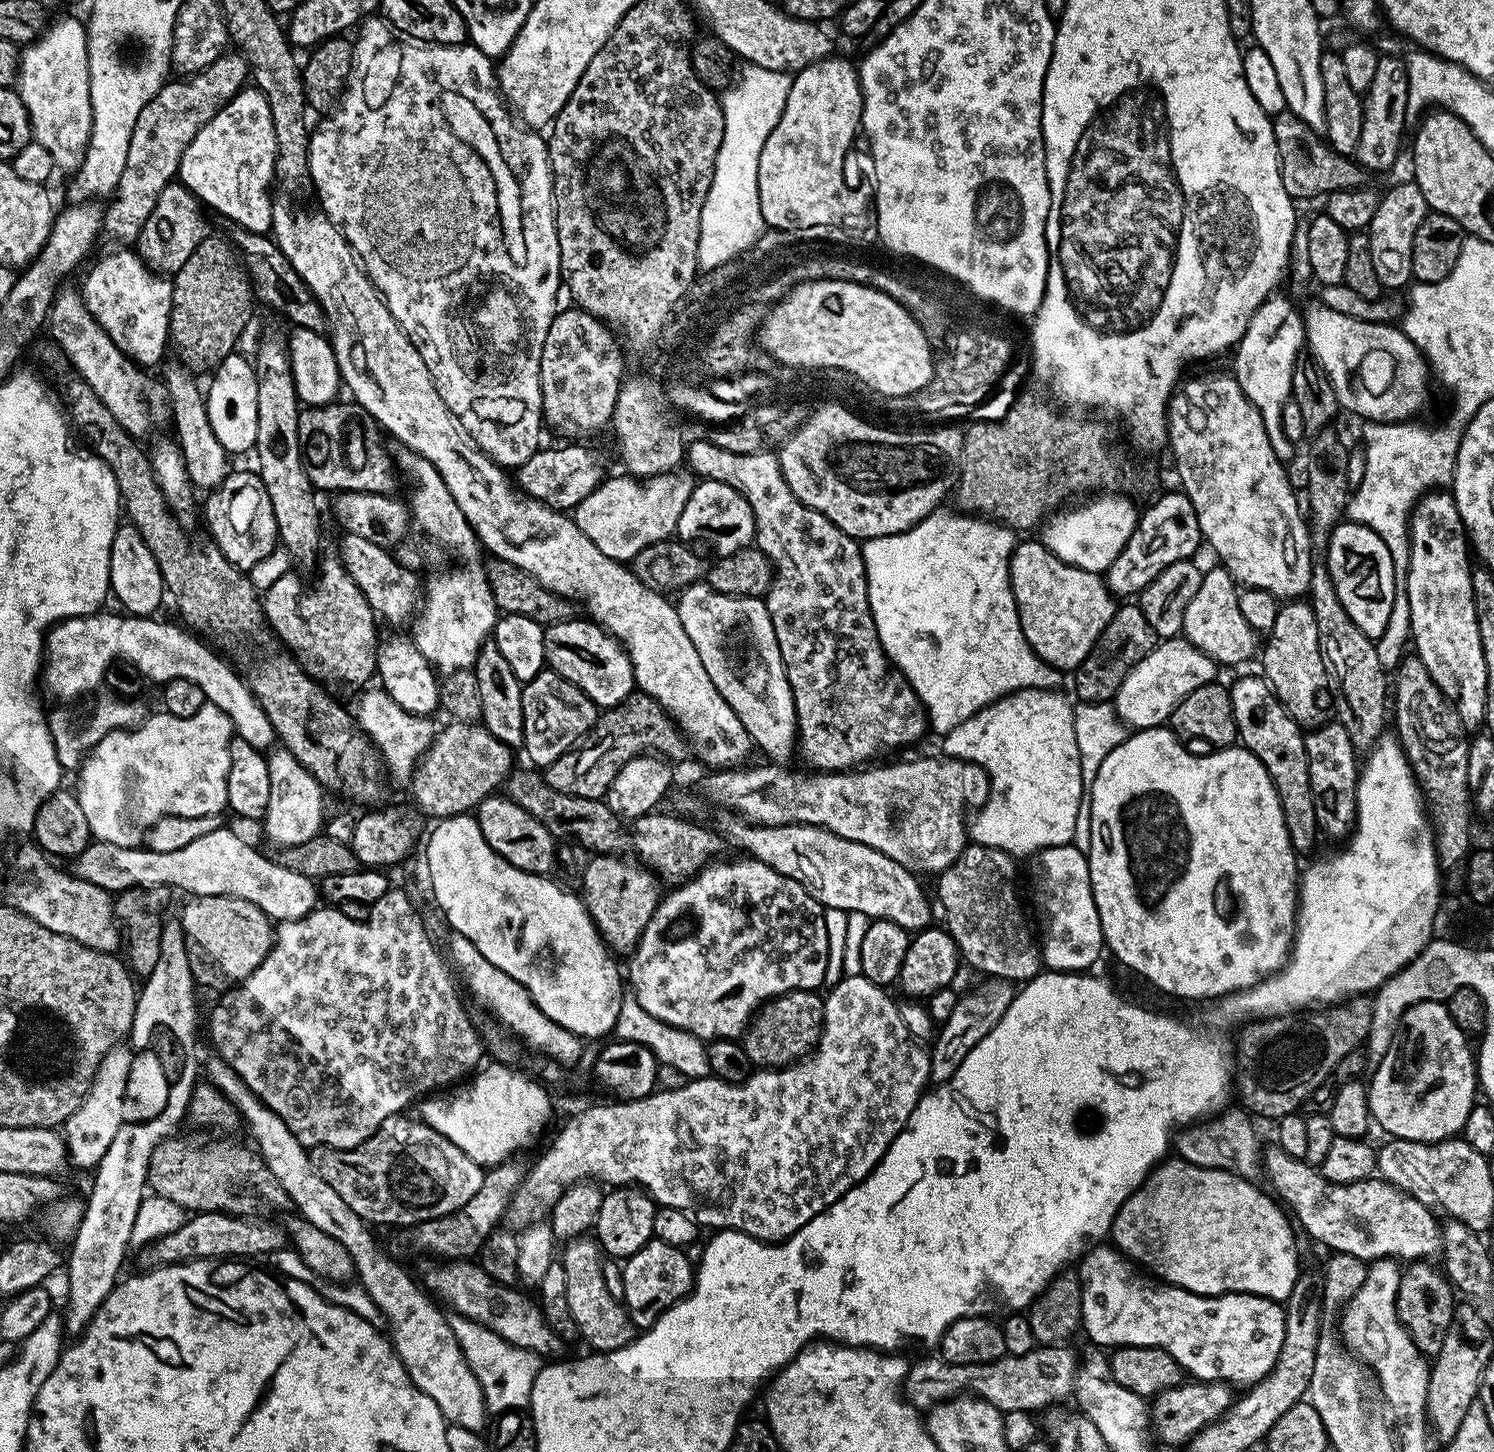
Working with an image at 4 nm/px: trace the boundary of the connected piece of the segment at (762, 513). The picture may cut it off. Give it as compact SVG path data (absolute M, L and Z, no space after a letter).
M692 440L686 448L686 464L697 477L740 489L750 510L758 513L754 544L772 563L772 585L768 587L766 603L770 622L774 622L778 650L782 650L782 662L790 678L790 690L794 690L799 755L804 755L805 762L813 764L813 769L848 772L872 762L867 760L874 759L887 748L918 743L924 731L929 731L928 714L878 638L870 610L861 545L853 536L847 536L834 526L826 514L818 514L818 510L810 510L810 506L794 498L794 490L790 490L782 474L780 458L775 451L733 454L705 440Z

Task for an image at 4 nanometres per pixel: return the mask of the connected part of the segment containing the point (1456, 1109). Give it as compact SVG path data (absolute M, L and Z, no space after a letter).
M1423 1000L1406 1014L1402 1014L1394 1042L1390 1050L1375 1065L1368 1084L1368 1105L1373 1121L1389 1137L1436 1144L1440 1140L1459 1137L1466 1126L1466 1118L1478 1100L1478 1062L1472 1058L1469 1037L1450 1018L1447 1003L1439 1000Z

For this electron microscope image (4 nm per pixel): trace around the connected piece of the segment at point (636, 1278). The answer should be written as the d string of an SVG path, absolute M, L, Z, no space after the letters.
M653 1238L646 1247L638 1250L638 1254L623 1261L625 1296L622 1303L637 1329L648 1329L661 1312L666 1311L670 1305L677 1304L692 1291L694 1264L693 1261L688 1261L684 1252L687 1251L683 1247Z

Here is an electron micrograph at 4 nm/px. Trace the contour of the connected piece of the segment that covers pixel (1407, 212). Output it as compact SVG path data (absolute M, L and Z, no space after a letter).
M1405 180L1405 184L1396 184L1388 193L1385 191L1381 195L1378 210L1374 210L1374 218L1370 218L1366 229L1370 242L1370 258L1374 261L1374 271L1378 273L1378 282L1384 290L1404 287L1407 289L1413 283L1411 250L1414 246L1414 234L1430 211L1415 180Z

